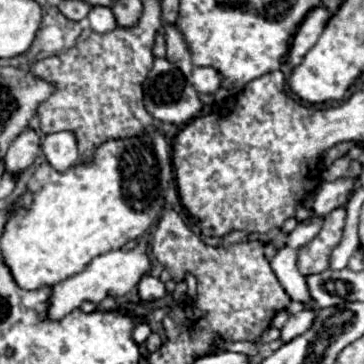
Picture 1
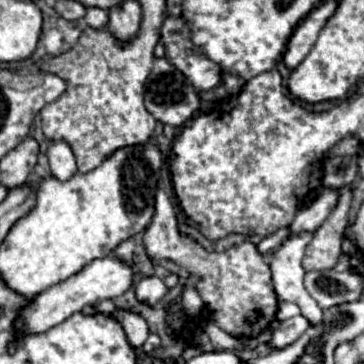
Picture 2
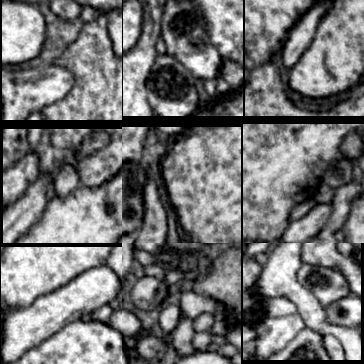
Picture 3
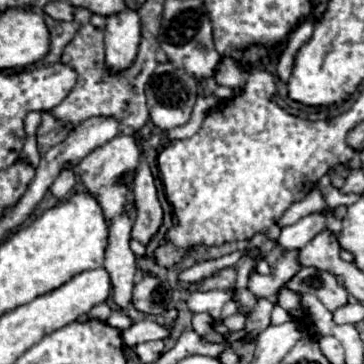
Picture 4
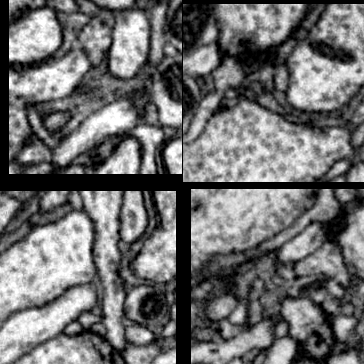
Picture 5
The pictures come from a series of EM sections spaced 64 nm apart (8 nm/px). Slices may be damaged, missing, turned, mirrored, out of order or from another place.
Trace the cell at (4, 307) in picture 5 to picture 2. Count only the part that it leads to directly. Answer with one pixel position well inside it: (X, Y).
(79, 220)

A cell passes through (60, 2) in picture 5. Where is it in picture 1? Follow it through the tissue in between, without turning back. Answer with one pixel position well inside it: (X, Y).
(75, 10)

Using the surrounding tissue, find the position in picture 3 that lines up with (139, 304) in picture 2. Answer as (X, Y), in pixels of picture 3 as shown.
(136, 304)

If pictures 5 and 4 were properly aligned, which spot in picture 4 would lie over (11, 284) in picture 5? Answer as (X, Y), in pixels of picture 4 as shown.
(18, 276)

